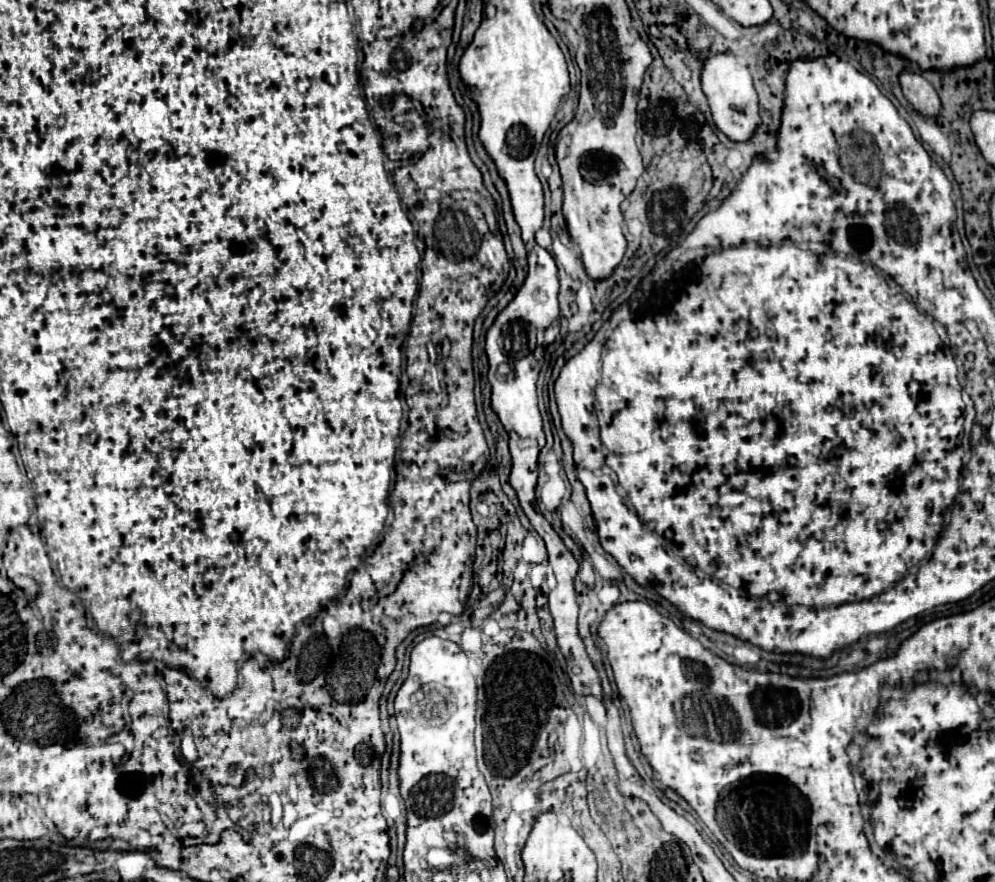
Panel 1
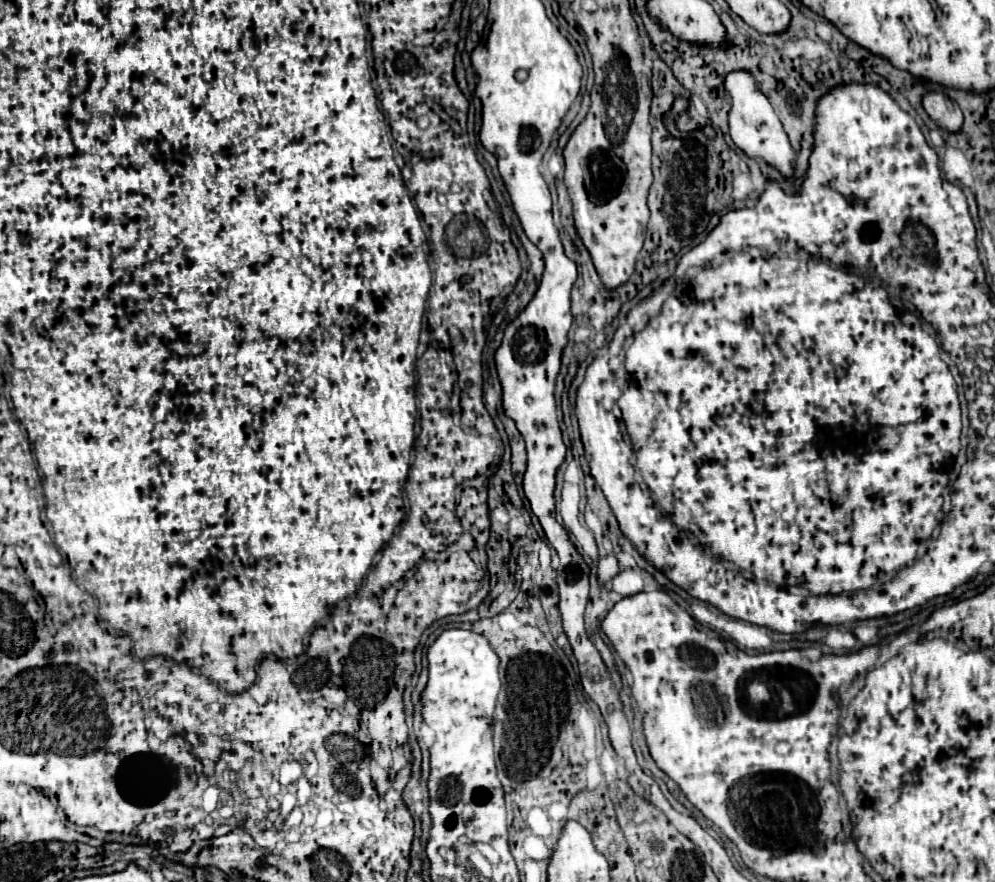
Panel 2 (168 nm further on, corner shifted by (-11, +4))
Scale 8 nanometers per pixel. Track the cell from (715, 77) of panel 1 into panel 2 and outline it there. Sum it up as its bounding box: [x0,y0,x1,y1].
[724,70,794,178]

